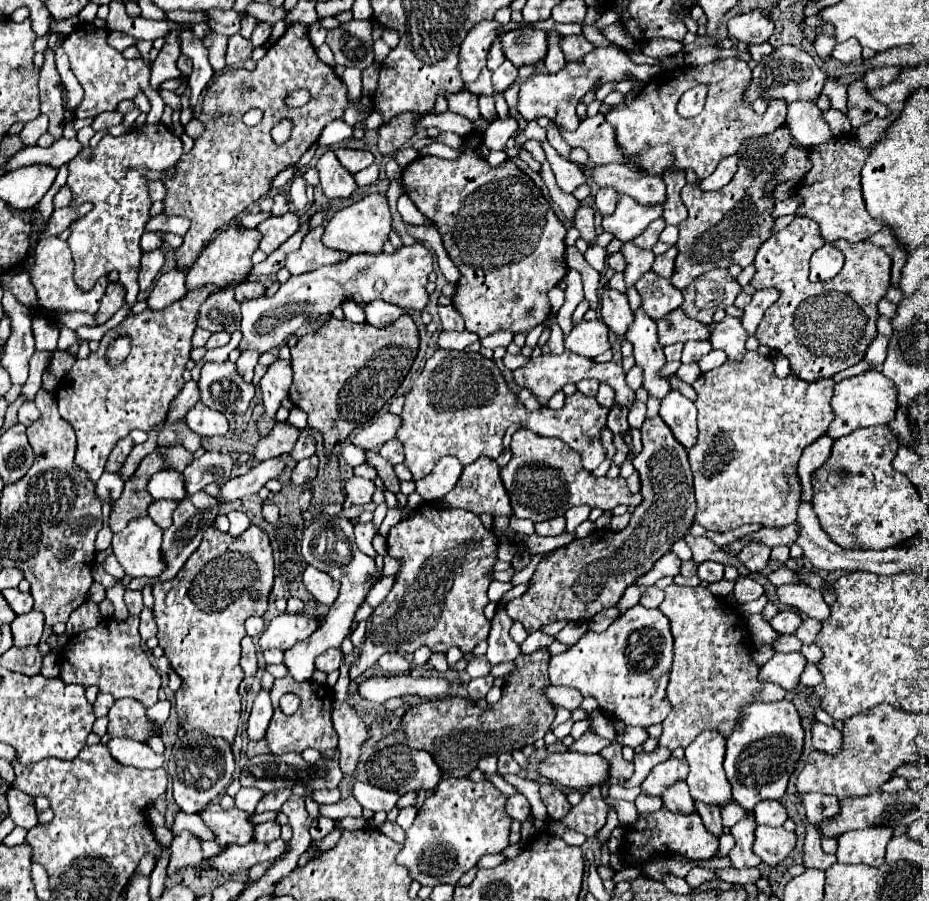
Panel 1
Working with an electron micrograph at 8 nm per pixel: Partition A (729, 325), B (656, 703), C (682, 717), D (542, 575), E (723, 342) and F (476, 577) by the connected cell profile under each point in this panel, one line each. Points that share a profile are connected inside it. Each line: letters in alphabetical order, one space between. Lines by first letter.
A E
B
C
D
F

